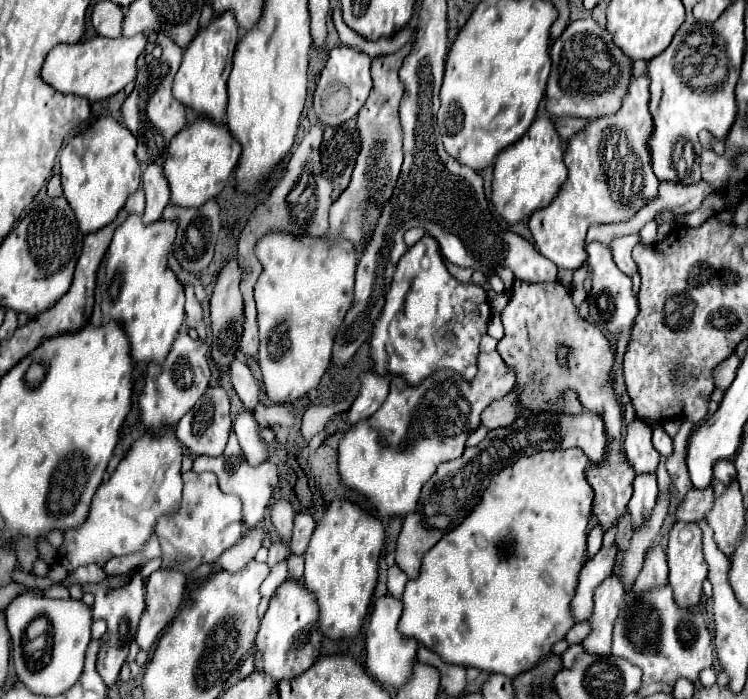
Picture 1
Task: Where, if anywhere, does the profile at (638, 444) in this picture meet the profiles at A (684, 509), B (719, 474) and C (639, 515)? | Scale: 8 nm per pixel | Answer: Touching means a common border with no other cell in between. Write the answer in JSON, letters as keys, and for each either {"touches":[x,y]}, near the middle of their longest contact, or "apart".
{"A":"apart","B":"apart","C":{"touches":[645,473]}}

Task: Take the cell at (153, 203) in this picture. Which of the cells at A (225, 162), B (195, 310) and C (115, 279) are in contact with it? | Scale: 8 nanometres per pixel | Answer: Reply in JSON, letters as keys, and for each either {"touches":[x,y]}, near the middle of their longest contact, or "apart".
{"A":{"touches":[167,182]},"B":"apart","C":{"touches":[150,222]}}

